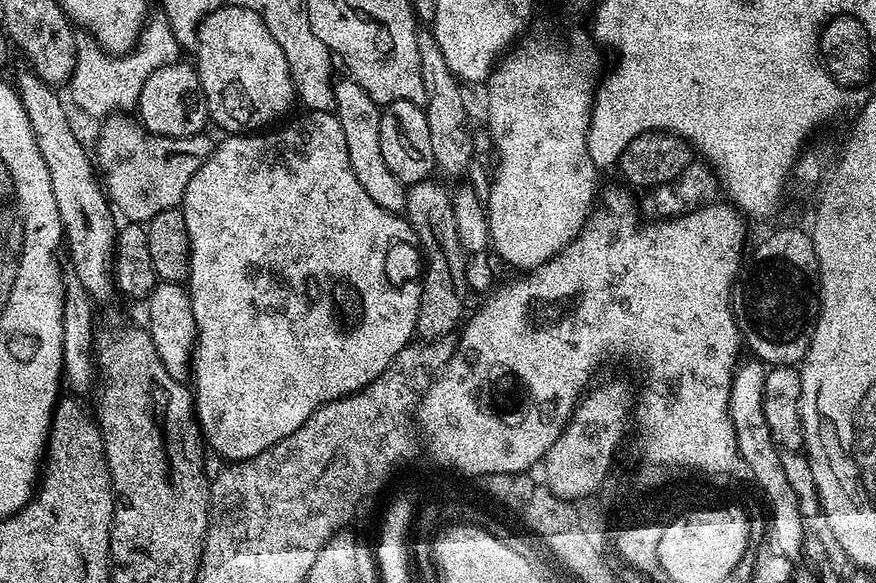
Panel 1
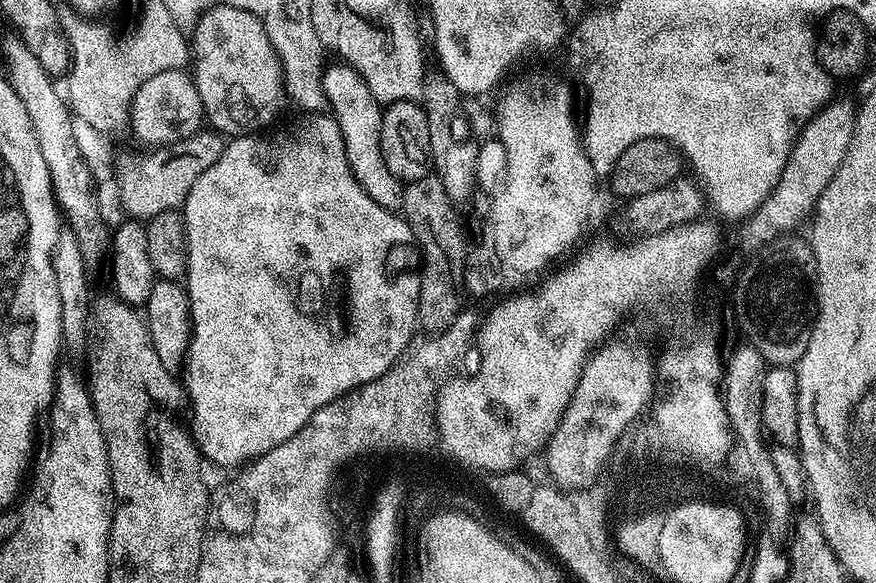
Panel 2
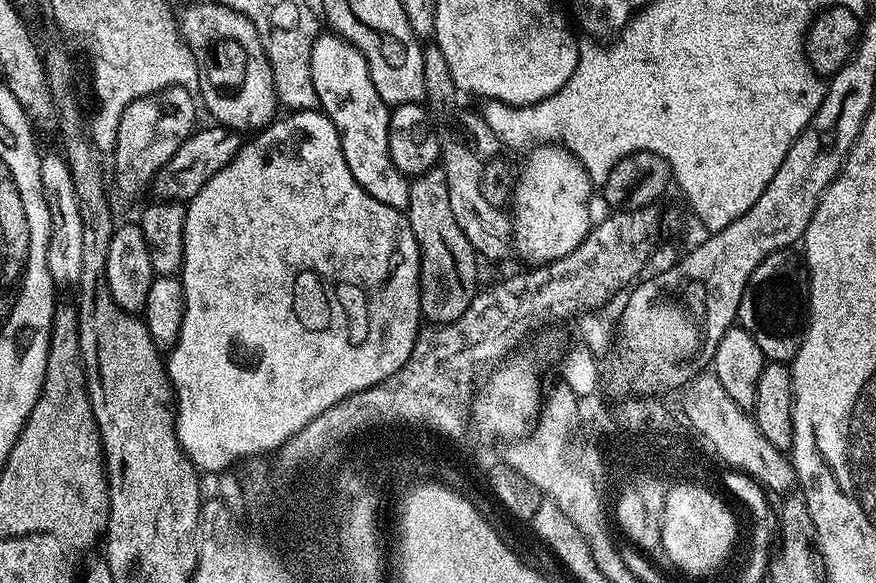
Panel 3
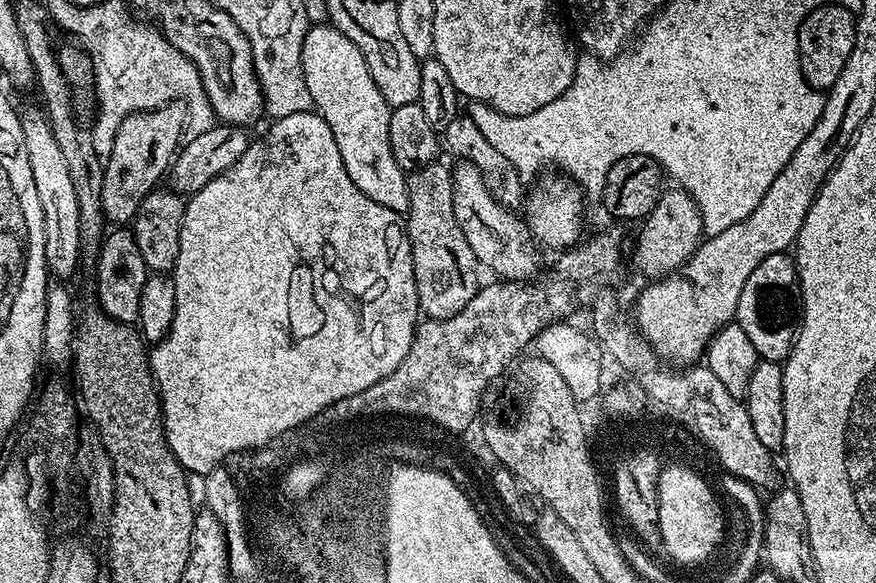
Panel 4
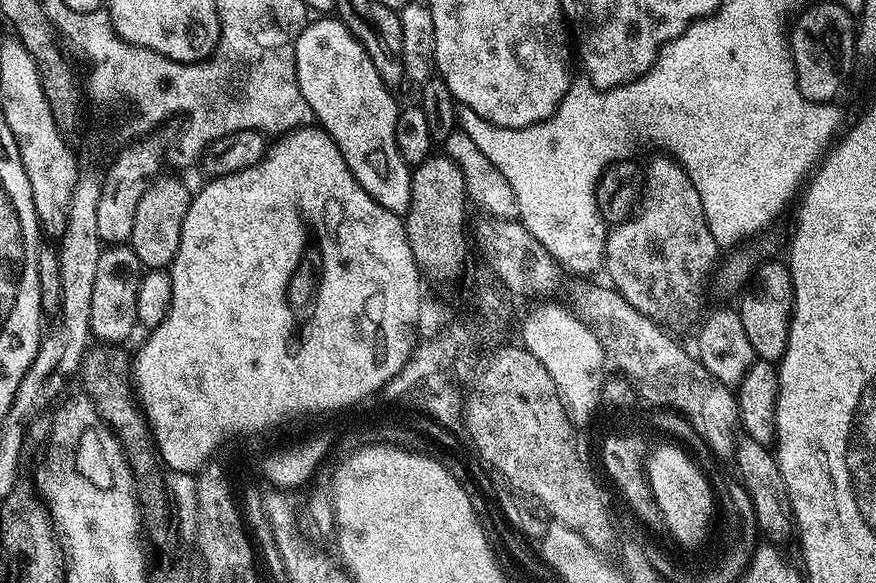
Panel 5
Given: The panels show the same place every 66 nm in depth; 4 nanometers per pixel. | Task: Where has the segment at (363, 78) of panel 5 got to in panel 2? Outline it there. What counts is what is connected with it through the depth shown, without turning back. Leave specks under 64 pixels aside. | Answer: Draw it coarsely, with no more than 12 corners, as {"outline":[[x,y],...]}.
{"outline":[[346,63],[322,90],[342,130],[354,178],[397,213],[398,186],[382,158],[382,105]]}

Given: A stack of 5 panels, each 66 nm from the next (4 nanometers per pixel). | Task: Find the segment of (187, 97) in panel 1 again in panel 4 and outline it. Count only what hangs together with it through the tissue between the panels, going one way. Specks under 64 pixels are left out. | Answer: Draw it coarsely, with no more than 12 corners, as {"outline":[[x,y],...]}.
{"outline":[[188,105],[131,113],[103,161],[102,210],[131,225],[185,139]]}

